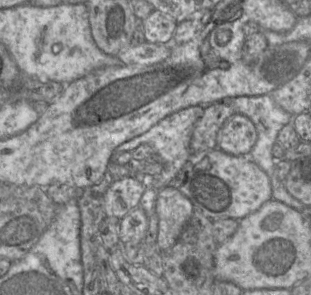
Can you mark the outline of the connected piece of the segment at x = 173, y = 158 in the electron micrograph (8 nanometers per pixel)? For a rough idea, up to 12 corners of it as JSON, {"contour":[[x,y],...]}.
{"contour":[[204,107],[172,113],[145,133],[119,145],[132,152],[143,143],[164,161],[151,186],[172,183],[191,155],[190,141]]}

